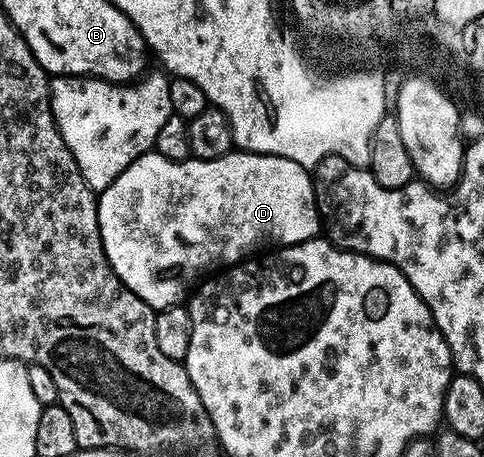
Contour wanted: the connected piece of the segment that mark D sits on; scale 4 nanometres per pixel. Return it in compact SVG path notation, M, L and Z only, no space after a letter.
M154 149L147 151L145 155L138 156L107 189L99 192L96 205L96 221L100 226L100 245L104 250L104 258L112 267L112 272L116 274L126 289L130 289L139 299L146 301L146 305L150 305L153 309L177 306L189 294L193 284L203 280L205 276L217 269L235 265L255 256L257 253L263 252L265 249L293 247L295 243L305 243L307 239L317 238L322 231L320 211L316 208L316 185L309 168L305 164L293 159L287 159L281 155L259 155L256 151L241 151L239 149L234 149L228 155L223 155L217 159L189 157L180 163L162 157Z

